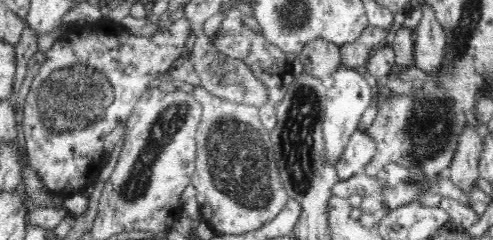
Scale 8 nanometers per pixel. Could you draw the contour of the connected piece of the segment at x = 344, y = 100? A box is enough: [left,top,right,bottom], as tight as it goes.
[323,66,374,167]

